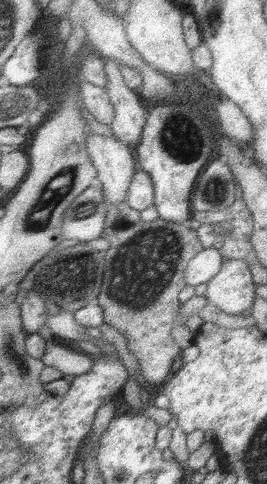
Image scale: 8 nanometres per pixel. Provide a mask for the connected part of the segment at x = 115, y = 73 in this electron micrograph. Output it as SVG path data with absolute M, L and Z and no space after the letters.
M103 58L103 60L105 60L105 76L107 76L105 92L115 110L113 122L109 126L113 136L125 146L129 146L131 142L141 138L141 130L147 120L145 118L147 106L139 104L139 96L135 94L135 90L131 90L125 84L119 60L113 58Z

